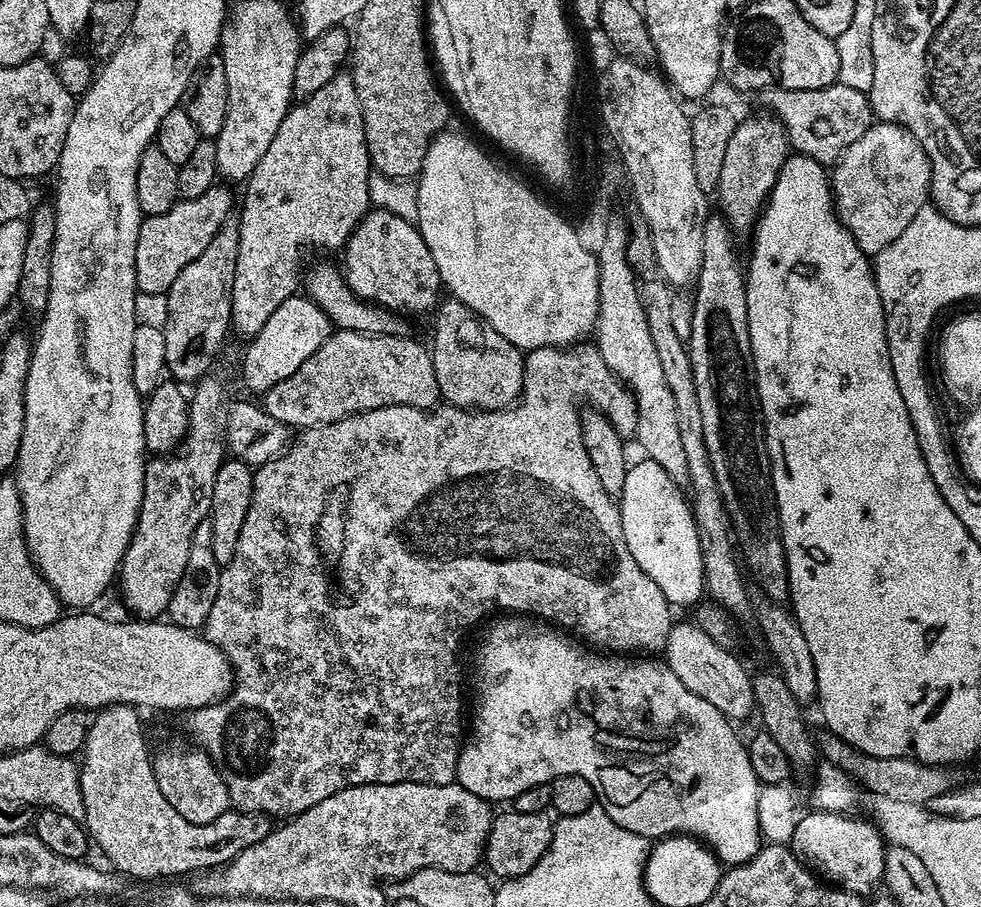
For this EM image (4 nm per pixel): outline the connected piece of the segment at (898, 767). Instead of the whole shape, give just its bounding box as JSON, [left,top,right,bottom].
[818,734,954,806]

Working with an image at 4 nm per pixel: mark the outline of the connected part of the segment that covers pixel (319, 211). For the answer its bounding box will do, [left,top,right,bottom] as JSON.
[232,70,370,338]

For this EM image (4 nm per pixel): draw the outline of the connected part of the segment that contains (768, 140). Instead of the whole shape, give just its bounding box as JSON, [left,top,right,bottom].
[715,114,790,233]

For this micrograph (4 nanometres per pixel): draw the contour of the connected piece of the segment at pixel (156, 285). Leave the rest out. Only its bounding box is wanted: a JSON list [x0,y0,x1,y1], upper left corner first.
[136,186,234,297]

